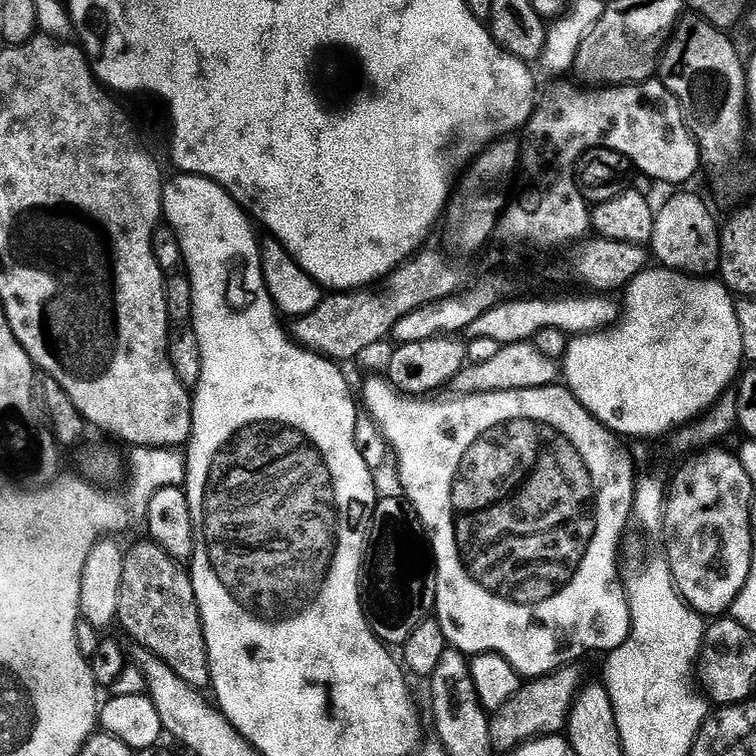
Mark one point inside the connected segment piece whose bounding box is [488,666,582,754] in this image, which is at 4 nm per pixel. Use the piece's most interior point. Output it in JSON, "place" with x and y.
{"place":[540,707]}

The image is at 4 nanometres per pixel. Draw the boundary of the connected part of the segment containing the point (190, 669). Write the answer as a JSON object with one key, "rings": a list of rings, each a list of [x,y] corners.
{"rings":[[[151,539],[124,552],[122,590],[118,598],[118,624],[128,631],[141,649],[153,652],[162,663],[169,664],[188,684],[209,683],[208,647],[194,594],[192,577],[183,563],[177,562]]]}

